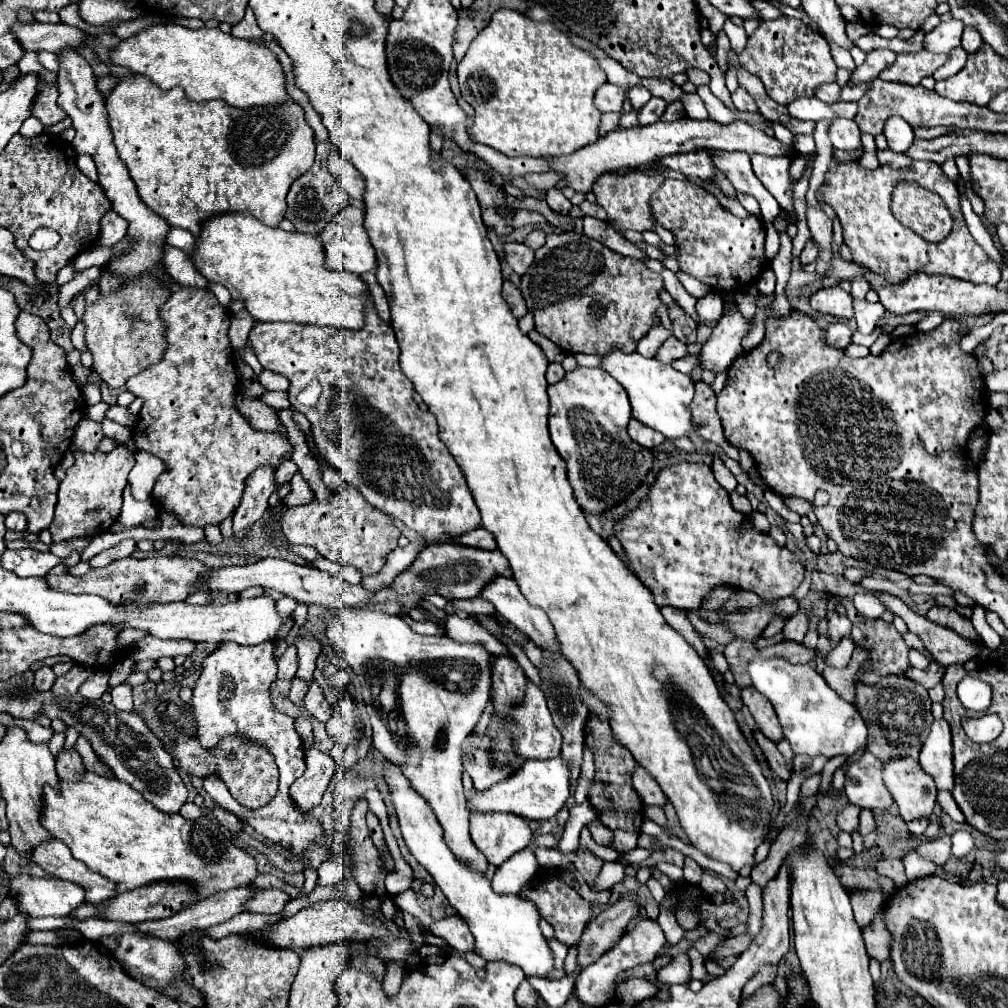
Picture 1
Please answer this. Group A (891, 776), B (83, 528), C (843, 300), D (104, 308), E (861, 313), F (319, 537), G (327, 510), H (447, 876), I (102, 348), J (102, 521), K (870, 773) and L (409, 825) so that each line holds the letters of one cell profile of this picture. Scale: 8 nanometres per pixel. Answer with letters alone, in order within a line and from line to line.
A
B J
C
D I
E
F G
H L
K

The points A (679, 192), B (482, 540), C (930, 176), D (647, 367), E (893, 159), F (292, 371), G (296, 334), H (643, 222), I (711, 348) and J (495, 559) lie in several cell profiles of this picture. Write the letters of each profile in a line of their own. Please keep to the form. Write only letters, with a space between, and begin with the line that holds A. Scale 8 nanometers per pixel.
A
B
C
D
E
F G
H
I
J

